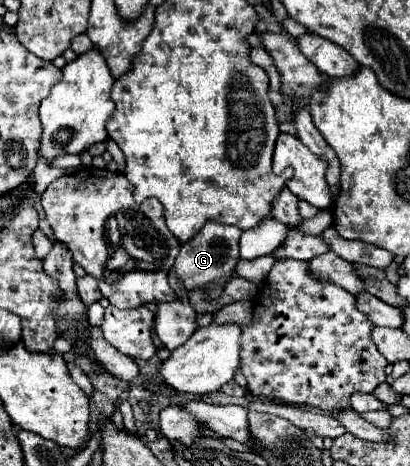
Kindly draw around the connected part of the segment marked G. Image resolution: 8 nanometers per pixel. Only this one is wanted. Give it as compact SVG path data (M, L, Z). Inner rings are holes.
M209 220L201 228L199 236L187 240L187 244L181 244L181 250L173 268L177 278L181 278L181 282L185 284L185 288L193 290L193 288L205 288L211 282L227 282L239 258L239 236L241 236L241 230L237 226L227 226L227 224Z

